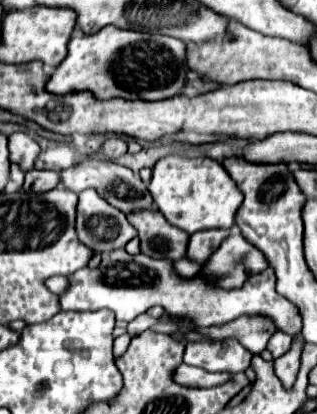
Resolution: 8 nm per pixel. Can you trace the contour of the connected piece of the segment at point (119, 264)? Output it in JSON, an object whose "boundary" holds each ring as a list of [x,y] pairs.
{"boundary":[[[115,248],[101,258],[101,264],[97,268],[85,266],[69,274],[67,280],[69,286],[59,296],[61,310],[109,308],[117,320],[131,322],[151,306],[159,304],[165,308],[165,312],[191,318],[201,328],[223,326],[241,316],[265,316],[273,320],[279,330],[291,336],[301,332],[301,316],[297,312],[297,306],[293,302],[279,302],[279,294],[275,290],[275,274],[271,268],[253,274],[241,288],[223,290],[213,288],[211,284],[207,284],[207,280],[201,278],[179,278],[171,268],[171,260],[155,260],[145,254],[131,256],[123,248]]]}

